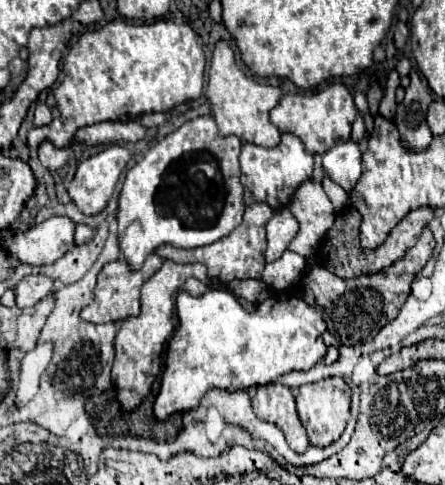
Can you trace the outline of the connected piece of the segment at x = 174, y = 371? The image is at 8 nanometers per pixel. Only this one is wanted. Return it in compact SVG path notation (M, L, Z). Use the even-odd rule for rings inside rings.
M209 288L203 296L193 298L187 292L179 290L175 298L179 326L173 332L167 354L165 354L165 370L161 374L161 388L153 404L153 414L157 420L167 420L175 412L195 410L199 400L207 390L247 390L251 386L263 386L275 382L279 376L293 370L309 370L313 368L327 352L327 346L321 338L325 332L323 308L309 306L301 298L289 294L275 294L263 304L255 308L255 312L245 312L237 298L229 290Z

